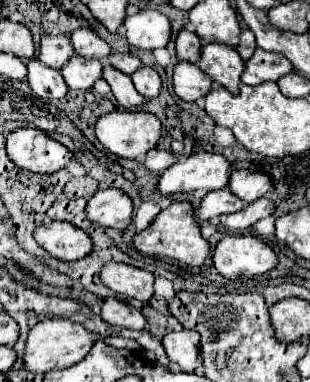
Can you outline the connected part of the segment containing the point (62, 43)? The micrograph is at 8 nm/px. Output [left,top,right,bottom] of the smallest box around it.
[38,34,74,70]

